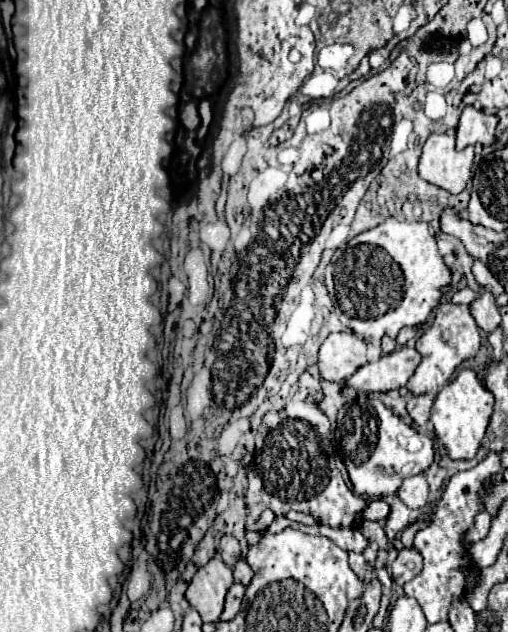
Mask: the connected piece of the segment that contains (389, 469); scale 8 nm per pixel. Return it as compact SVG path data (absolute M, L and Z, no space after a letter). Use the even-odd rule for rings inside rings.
M367 398L363 404L357 400L347 402L339 410L335 434L343 434L343 462L353 488L367 498L395 494L405 478L425 472L435 460L433 440L405 424L379 398Z

